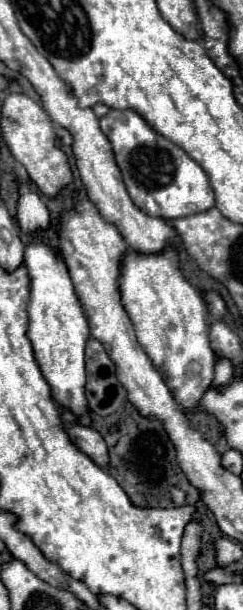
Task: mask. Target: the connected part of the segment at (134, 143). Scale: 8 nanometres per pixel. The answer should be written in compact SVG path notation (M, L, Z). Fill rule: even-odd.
M111 109L99 119L133 203L151 217L187 217L215 205L205 171L175 143L155 133L135 111ZM125 117L125 121L121 121Z

